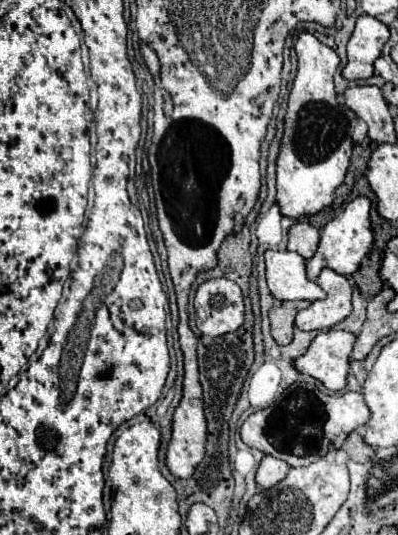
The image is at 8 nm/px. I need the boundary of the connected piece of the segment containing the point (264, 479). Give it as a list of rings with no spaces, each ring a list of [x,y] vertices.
[[[265,455],[259,469],[257,469],[257,475],[255,475],[255,481],[259,487],[263,489],[269,489],[273,487],[275,483],[279,483],[289,471],[289,465],[277,457],[271,457],[271,455]]]

